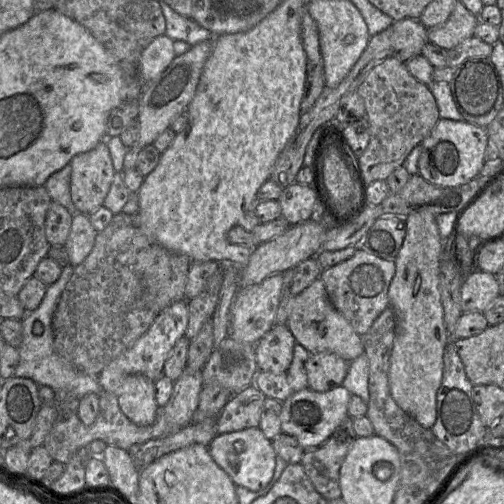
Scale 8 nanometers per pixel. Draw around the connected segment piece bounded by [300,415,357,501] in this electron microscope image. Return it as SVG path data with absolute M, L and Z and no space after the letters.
M348 415L323 444L317 448L305 448L306 451L300 463L304 467L316 491L328 501L342 497L340 468L356 438L357 435L353 428L353 418Z

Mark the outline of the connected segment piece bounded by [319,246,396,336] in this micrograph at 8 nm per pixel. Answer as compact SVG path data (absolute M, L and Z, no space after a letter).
M358 246L351 258L323 269L319 278L333 307L346 318L358 335L363 336L389 306L388 289L395 270L394 261L381 259Z

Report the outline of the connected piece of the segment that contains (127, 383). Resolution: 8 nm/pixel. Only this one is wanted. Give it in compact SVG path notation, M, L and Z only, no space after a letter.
M142 374L126 376L115 391L121 411L134 424L152 424L157 416L155 382Z

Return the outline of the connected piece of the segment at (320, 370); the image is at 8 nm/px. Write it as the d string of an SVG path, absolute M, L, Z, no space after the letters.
M334 353L310 354L306 362L308 388L328 392L342 386L349 363Z

